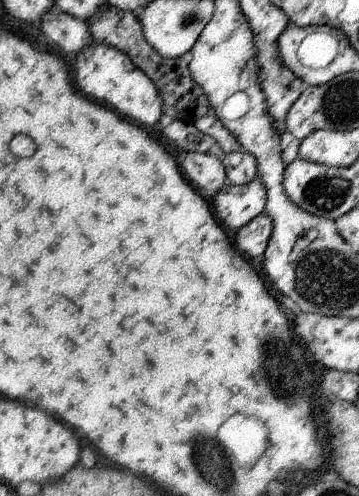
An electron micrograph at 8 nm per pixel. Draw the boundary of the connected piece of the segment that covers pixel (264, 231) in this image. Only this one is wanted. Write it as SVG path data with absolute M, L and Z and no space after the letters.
M263 212L241 230L233 233L235 244L243 254L247 254L252 260L260 261L267 248L271 230L273 230L273 222Z

